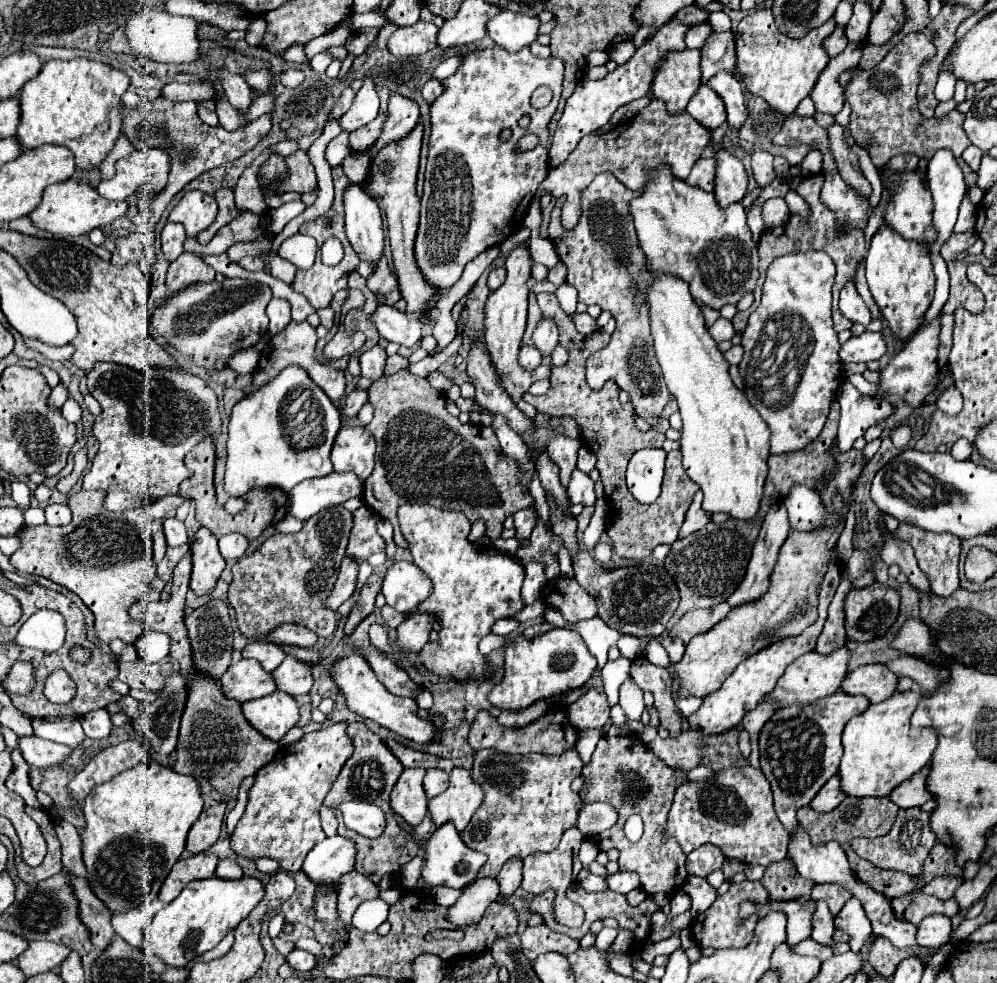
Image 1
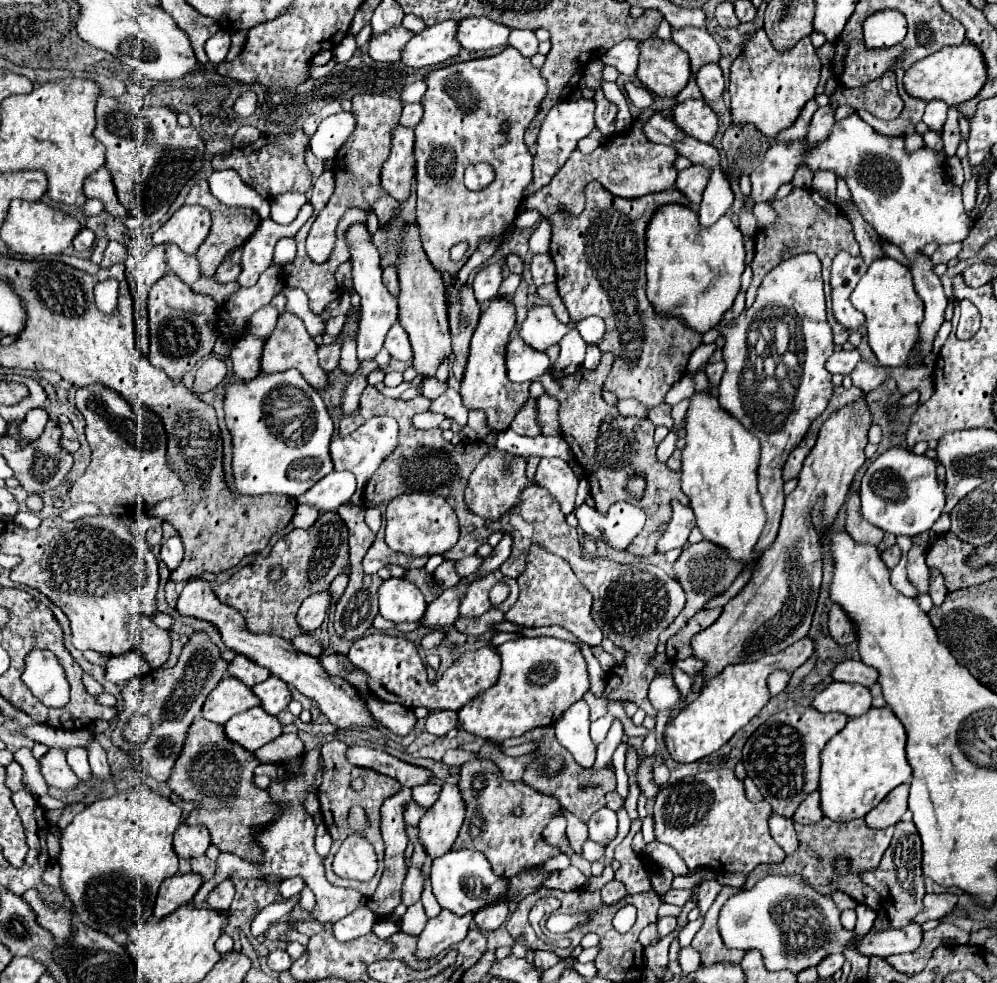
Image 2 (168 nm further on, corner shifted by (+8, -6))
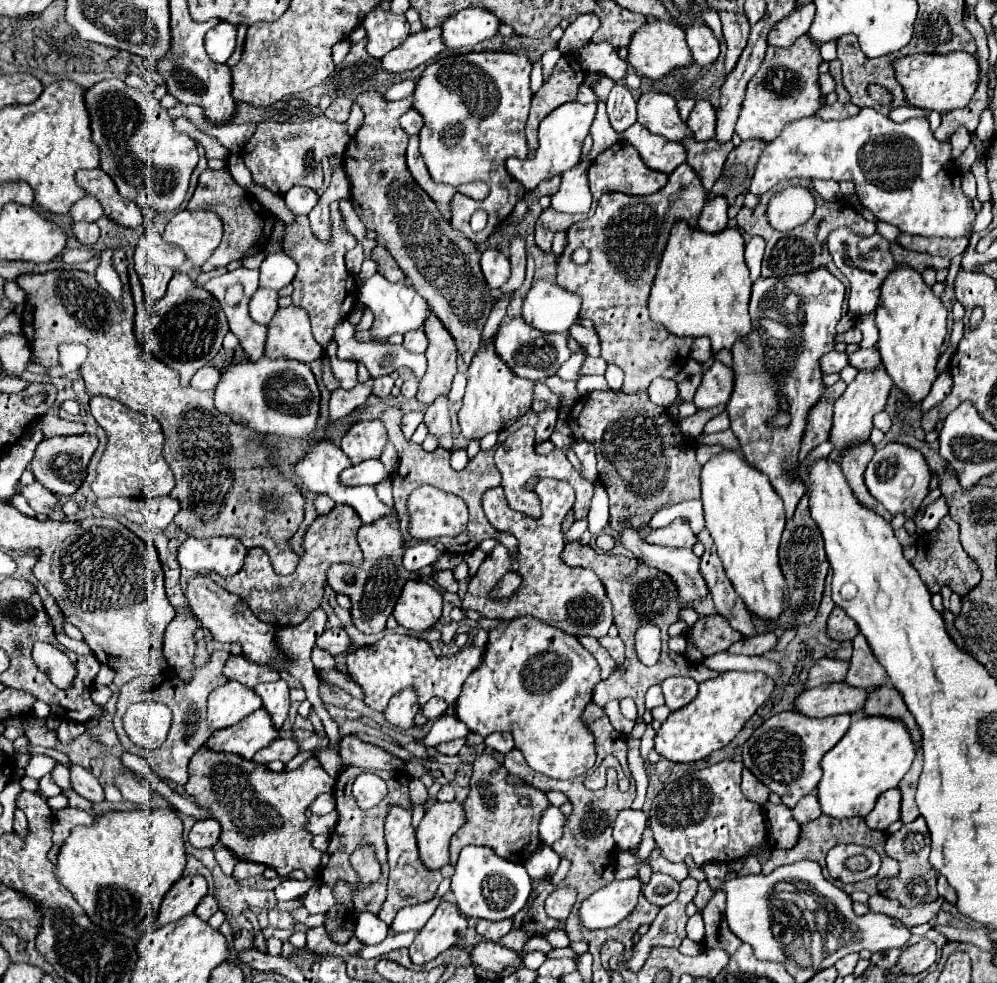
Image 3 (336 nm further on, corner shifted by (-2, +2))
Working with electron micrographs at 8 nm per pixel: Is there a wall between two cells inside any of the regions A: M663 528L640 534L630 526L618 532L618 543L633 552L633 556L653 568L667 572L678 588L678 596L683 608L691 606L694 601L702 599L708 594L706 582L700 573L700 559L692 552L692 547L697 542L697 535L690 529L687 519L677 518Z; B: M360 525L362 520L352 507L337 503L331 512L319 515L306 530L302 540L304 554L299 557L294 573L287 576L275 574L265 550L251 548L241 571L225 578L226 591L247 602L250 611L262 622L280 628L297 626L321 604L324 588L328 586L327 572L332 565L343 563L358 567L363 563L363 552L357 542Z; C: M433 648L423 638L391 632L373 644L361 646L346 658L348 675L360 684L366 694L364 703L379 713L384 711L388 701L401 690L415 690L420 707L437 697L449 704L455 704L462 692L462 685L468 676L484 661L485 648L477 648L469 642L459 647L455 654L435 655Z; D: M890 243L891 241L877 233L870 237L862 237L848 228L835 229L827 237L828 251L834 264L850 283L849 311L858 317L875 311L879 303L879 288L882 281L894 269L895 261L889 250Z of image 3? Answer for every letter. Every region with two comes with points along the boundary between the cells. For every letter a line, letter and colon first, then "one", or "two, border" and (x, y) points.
A: two, border (642, 535), (650, 543), (668, 545), (670, 547), (691, 548)
B: one
C: one
D: one

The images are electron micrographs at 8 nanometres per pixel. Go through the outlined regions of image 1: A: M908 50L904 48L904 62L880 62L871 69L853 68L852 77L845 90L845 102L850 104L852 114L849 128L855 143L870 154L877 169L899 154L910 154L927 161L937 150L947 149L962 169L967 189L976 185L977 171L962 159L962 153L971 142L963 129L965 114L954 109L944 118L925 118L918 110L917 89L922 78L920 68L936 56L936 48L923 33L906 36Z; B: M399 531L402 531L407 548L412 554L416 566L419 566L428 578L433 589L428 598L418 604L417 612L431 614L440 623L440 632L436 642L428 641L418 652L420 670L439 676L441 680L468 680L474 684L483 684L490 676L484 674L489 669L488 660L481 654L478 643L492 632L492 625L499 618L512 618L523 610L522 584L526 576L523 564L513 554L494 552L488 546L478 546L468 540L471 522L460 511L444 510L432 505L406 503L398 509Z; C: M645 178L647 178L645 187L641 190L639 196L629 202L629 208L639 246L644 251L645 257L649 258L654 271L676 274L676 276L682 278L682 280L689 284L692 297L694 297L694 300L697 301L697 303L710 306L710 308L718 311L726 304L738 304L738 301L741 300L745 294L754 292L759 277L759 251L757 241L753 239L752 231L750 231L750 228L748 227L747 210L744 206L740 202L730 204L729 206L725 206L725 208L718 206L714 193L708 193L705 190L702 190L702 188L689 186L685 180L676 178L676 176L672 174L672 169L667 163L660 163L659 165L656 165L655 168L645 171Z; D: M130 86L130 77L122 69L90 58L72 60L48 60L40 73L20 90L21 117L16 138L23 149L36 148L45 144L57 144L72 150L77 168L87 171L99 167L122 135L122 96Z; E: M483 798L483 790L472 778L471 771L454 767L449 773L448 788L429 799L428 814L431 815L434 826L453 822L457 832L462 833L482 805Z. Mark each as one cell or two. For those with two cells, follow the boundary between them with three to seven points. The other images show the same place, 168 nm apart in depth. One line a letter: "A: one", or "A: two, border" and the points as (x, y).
A: one
B: one
C: one
D: one
E: one

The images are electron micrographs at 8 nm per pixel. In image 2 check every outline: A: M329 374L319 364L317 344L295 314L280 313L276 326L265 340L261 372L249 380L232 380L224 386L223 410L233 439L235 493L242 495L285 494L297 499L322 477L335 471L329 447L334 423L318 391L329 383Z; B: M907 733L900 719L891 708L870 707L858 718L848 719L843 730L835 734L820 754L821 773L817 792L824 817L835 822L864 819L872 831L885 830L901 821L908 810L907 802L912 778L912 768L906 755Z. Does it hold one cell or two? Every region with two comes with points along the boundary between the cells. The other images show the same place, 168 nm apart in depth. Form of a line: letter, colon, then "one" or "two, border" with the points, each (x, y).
A: two, border (261, 371), (277, 372), (294, 368), (317, 391)
B: two, border (909, 783), (904, 782), (894, 787), (864, 818)

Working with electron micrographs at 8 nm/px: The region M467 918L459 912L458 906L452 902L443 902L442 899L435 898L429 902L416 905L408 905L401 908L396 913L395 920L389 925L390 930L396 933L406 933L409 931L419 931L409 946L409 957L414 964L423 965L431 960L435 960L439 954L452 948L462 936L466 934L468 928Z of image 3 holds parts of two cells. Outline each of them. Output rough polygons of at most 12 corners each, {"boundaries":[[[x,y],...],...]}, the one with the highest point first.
{"boundaries":[[[440,897],[408,905],[396,913],[390,930],[420,931],[432,917]],[[440,902],[409,946],[423,965],[467,932],[456,904]]]}

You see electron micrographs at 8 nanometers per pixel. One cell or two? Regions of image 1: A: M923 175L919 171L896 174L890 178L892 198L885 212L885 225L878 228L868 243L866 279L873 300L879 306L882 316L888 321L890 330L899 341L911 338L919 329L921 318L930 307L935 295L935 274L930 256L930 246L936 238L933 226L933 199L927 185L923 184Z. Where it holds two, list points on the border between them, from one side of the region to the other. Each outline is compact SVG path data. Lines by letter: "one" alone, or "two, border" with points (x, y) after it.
A: two, border (885, 224), (889, 224), (906, 239), (918, 239), (929, 246)

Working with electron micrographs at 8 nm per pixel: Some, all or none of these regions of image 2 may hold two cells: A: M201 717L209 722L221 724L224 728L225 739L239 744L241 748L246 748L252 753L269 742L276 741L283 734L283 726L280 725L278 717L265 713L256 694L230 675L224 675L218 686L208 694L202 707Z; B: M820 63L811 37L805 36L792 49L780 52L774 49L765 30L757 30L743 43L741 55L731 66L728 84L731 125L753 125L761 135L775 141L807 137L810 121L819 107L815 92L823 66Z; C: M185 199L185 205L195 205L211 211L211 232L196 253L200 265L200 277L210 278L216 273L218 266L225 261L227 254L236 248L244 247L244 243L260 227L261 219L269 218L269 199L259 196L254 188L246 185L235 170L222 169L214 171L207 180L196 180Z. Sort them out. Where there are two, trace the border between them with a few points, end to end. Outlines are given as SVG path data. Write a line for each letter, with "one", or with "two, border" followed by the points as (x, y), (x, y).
A: two, border (259, 706), (236, 713), (224, 726)
B: two, border (814, 98), (812, 97), (801, 108), (793, 124), (784, 129), (775, 139)
C: two, border (207, 180), (209, 190), (220, 201), (228, 205), (249, 206), (261, 218)

